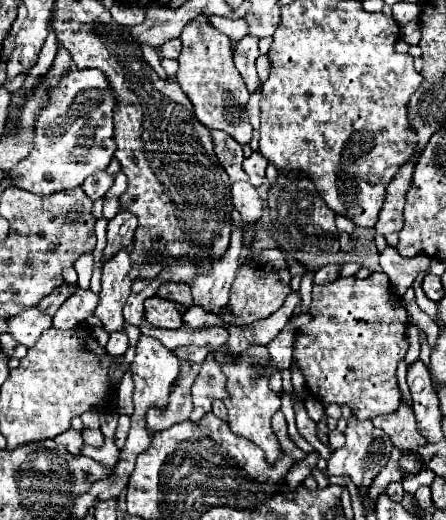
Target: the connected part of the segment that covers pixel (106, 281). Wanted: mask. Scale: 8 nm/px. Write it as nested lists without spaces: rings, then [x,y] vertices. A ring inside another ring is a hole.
[[[117,251],[111,259],[103,263],[103,277],[101,277],[101,293],[99,293],[99,307],[95,315],[101,319],[105,331],[123,331],[123,305],[131,295],[131,259],[129,251]]]

